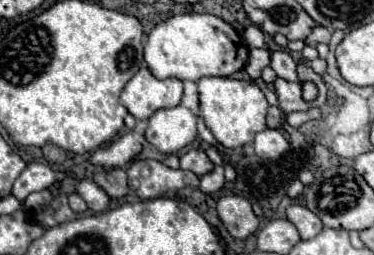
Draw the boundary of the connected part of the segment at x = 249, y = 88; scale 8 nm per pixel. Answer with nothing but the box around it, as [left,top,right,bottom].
[198,77,268,149]

